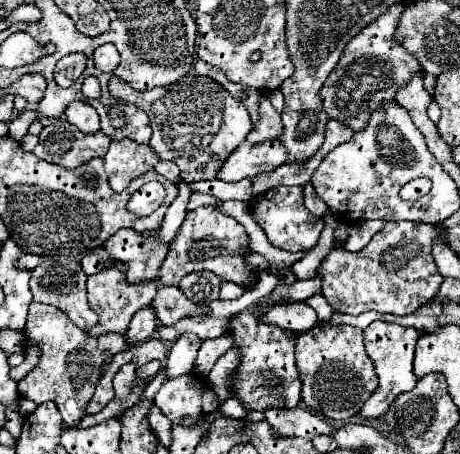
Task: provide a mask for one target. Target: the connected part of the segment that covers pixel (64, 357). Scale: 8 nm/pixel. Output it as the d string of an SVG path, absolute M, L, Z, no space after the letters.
M42 303L30 305L24 335L30 341L36 341L36 345L42 349L42 357L38 367L18 383L20 395L36 403L56 403L62 419L68 425L76 425L84 417L86 405L94 395L104 361L124 349L124 337L118 333L104 333L100 337L92 337L86 331L78 329L58 307Z

